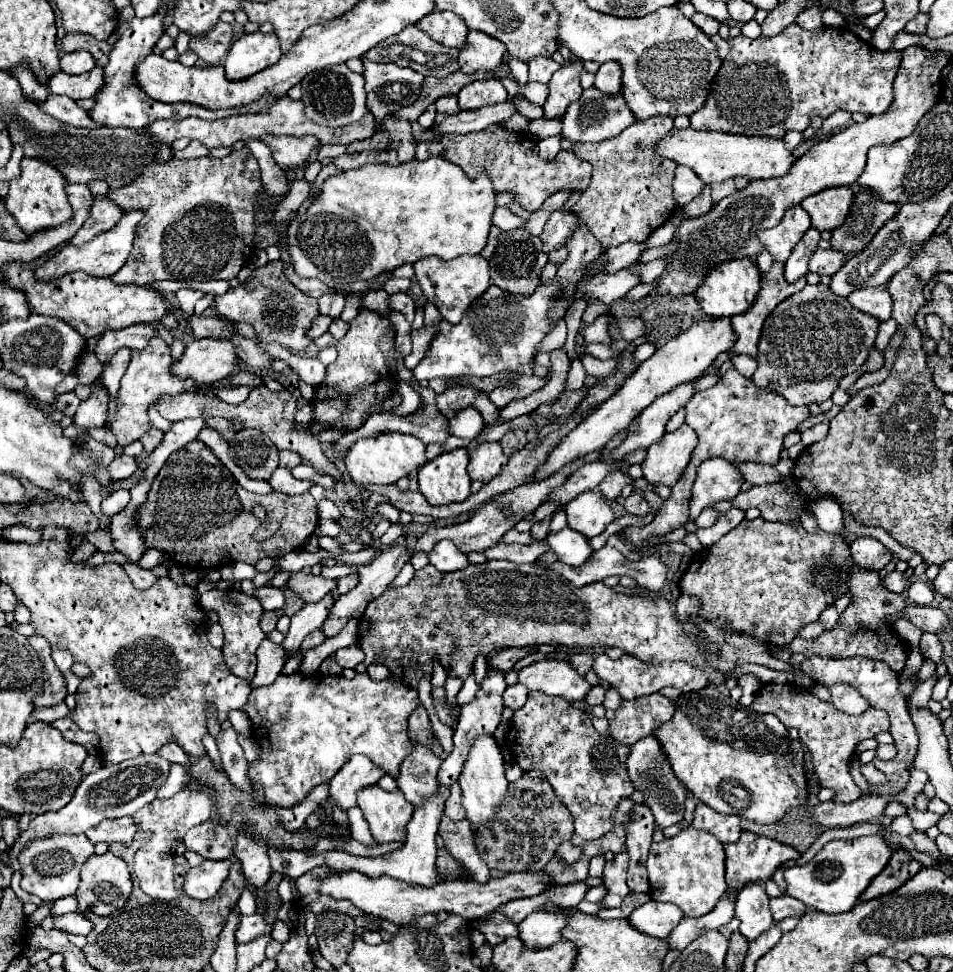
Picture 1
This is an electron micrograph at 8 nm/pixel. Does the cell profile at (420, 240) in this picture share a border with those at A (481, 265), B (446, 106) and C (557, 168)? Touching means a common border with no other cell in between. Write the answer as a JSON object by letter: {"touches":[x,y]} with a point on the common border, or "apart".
{"A":{"touches":[445,259]},"B":"apart","C":{"touches":[469,176]}}

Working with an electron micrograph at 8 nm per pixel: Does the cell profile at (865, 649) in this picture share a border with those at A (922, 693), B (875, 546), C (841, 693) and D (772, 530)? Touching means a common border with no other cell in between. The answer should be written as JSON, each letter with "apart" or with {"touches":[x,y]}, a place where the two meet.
{"A":"apart","B":{"touches":[869,569]},"C":"apart","D":{"touches":[848,583]}}

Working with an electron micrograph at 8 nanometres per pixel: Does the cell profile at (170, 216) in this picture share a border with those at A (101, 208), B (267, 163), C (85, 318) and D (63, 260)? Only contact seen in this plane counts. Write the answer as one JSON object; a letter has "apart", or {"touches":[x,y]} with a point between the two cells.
{"A":{"touches":[116,203]},"B":{"touches":[258,164]},"C":{"touches":[126,283]},"D":{"touches":[133,238]}}

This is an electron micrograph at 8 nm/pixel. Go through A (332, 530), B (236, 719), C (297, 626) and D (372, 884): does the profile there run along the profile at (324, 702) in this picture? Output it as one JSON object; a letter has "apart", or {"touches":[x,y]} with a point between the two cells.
{"A":"apart","B":{"touches":[248,719]},"C":"apart","D":"apart"}

